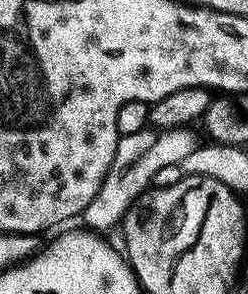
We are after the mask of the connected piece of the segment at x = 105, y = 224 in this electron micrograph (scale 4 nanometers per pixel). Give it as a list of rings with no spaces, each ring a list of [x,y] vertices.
[[[146,128],[131,136],[120,137],[116,146],[116,154],[112,158],[111,168],[100,186],[95,199],[85,209],[84,225],[95,232],[106,232],[118,227],[127,208],[150,187],[153,178],[160,169],[180,165],[185,157],[197,147],[189,128],[157,130]]]

